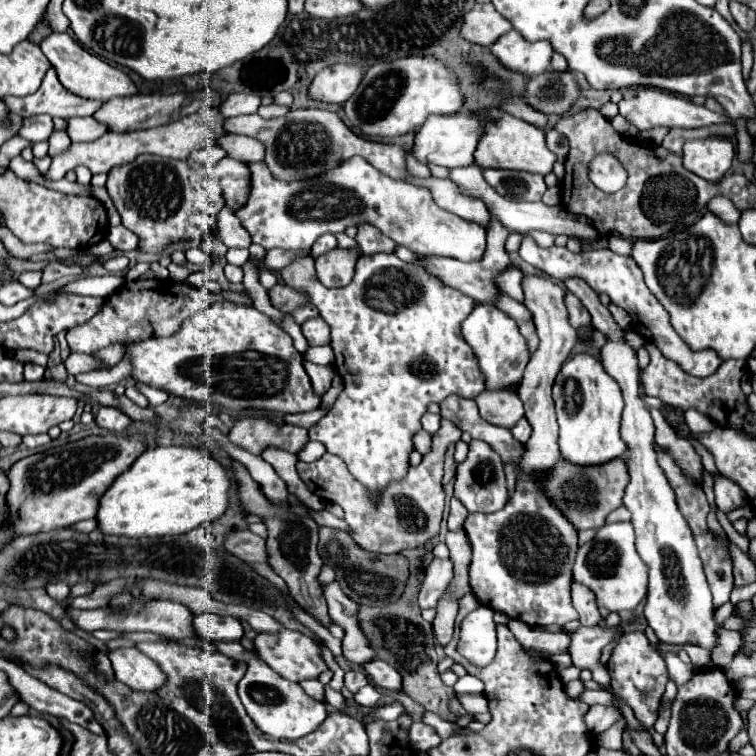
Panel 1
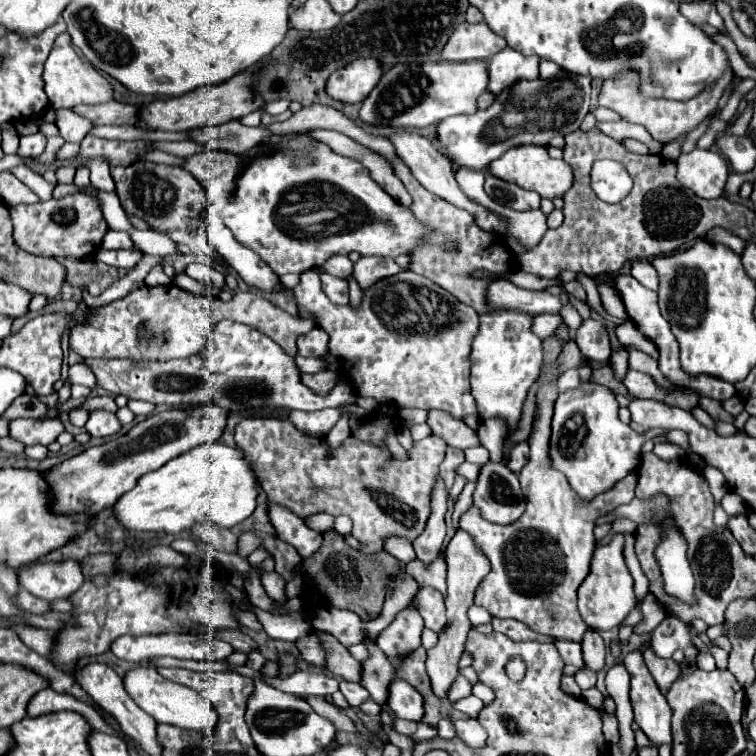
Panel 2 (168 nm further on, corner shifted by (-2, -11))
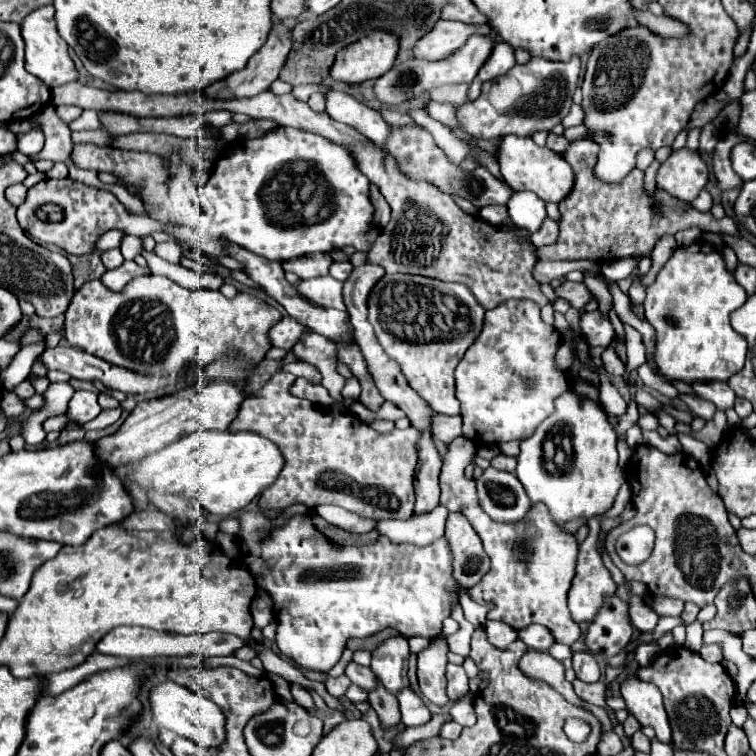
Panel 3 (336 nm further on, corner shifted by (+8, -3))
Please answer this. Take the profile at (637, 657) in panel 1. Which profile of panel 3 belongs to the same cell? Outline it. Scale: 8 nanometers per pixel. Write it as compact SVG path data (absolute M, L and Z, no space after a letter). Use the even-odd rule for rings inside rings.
M634 675L624 681L622 697L628 705L628 711L640 721L642 727L652 727L662 743L672 743L672 729L658 687L654 687L652 683L644 683Z

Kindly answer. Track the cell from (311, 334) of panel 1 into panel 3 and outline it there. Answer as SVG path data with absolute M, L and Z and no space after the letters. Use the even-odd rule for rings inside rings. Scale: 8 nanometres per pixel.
M284 315L274 327L270 327L268 335L270 335L270 345L272 347L280 347L290 351L294 347L294 343L300 339L304 327L300 323L296 323L292 317Z

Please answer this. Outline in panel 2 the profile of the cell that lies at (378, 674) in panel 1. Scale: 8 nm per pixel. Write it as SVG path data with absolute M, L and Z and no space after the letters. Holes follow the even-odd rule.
M394 679L392 687L388 687L388 703L386 703L398 719L410 719L420 721L424 707L422 707L422 695L410 687L402 679Z

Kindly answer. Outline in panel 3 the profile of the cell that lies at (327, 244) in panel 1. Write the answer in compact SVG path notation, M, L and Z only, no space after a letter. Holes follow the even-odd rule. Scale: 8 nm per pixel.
M336 261L336 263L332 263L332 267L330 267L330 275L332 275L334 279L338 279L338 281L346 281L352 269L354 269L354 267L352 267L350 261Z

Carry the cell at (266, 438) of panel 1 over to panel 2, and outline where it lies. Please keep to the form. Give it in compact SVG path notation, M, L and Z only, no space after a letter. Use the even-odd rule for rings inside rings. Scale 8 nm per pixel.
M244 419L236 425L234 441L250 461L252 471L256 473L258 483L266 491L268 499L286 505L300 517L322 511L330 515L348 515L352 519L352 535L362 543L360 553L368 555L384 551L384 543L388 537L404 537L408 541L414 541L424 531L430 515L436 477L440 475L440 463L444 461L448 447L444 439L436 439L436 435L430 435L414 443L408 461L398 461L390 459L388 451L382 451L356 437L348 437L338 449L332 451L330 459L326 459L326 441L300 433L288 419Z

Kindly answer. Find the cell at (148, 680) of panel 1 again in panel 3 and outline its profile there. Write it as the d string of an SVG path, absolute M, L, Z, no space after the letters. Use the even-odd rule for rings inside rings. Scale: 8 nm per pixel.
M174 681L156 685L150 693L150 705L152 705L152 715L154 715L156 725L194 741L198 747L220 747L226 741L224 713L212 701L204 699L202 695L198 695L186 687L176 685Z

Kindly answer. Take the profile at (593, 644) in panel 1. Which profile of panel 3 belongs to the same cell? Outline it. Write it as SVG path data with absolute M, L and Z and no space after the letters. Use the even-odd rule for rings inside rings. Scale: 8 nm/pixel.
M528 625L522 631L518 631L518 637L530 647L530 649L540 649L548 651L554 643L554 637L550 635L548 629L542 629L540 625Z

